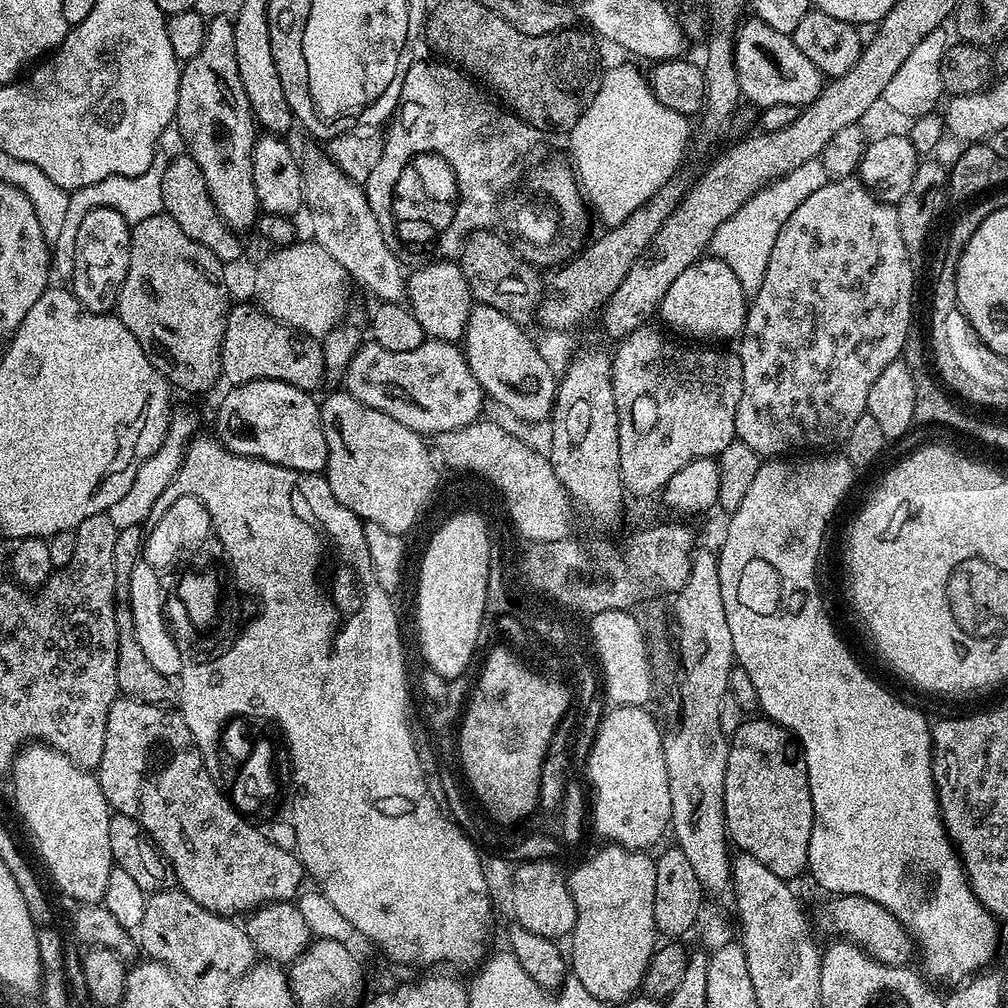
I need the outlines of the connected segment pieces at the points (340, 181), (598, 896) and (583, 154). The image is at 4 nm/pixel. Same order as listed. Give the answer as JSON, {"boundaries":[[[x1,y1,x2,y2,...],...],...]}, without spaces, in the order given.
{"boundaries":[[[313,145,301,151,299,159,304,206,313,221,313,241,329,251,349,277,374,294,377,301,401,303,407,297,406,272,403,263,386,246,363,187,349,179,319,145]],[[598,849,596,856,590,857,585,864,580,864,573,872,567,873,568,889,576,911,576,921,570,933,570,972,605,1006,620,1006,641,991,646,966,658,947,658,933,654,922,656,862,651,855,648,857,649,853,644,850,609,849]],[[620,64,609,72,607,69,601,75,598,94,594,94,594,102,590,102,590,106,582,114,582,118,578,118,578,122,567,137,568,144,572,147,570,163,595,219,597,216,608,228,626,222,626,218,630,218,630,214,634,214,638,206,645,204,667,180,672,179,679,169,676,167,679,166,684,151,688,148,688,140,690,144,688,124,690,124,689,117,662,106,662,102,654,98,647,75,643,71,640,73,634,65]]]}

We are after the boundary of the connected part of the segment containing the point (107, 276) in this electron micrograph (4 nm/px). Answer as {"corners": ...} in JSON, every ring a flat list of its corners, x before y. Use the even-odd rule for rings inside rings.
{"corners":[[92,209,81,220,75,238,74,272,70,290,87,312,111,313,130,266,132,228,117,210]]}

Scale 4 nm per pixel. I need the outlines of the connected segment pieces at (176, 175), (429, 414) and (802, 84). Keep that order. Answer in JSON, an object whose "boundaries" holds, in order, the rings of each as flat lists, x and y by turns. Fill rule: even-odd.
{"boundaries":[[[181,154,162,168,160,176,163,211,170,218,174,218,174,222,178,222,178,226,182,226,182,230,186,230,190,238,194,238,194,242,206,246,206,250,213,252,222,262,238,259,241,237,233,232,218,214,206,190,206,178,202,178,202,170,198,170,198,162,194,162,192,156]],[[425,339,418,350,382,350,382,346,371,342,361,343,360,348,350,358,348,369,342,377,343,391,349,392,358,402,370,406,374,410,382,410,382,414,390,414,394,422,402,422,402,426,410,426,410,430,421,434,439,434,442,432,459,432,468,424,475,424,481,419,486,397,478,378,470,370,468,360,463,351,455,343,446,340]],[[755,18,745,19,736,33,736,70,741,97,747,102,749,100,750,103,757,104,757,109,760,110,775,104,803,106,814,102,826,83,826,77,818,70,818,66,814,66,814,62,810,62,810,58,806,58,806,54,798,50,789,33,774,30]]]}

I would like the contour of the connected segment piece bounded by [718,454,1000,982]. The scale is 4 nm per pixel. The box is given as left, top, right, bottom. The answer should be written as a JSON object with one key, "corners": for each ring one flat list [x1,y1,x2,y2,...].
{"corners":[[816,454,813,460,788,460,792,458,768,458,763,461,758,470,758,474,754,474,754,482,750,482,750,490,746,490,746,498,742,498,742,506,738,506,736,512,731,513,727,517,728,529,724,532,724,545,718,548,718,559,720,565,718,566,718,578,720,579,720,586,722,588,722,606,726,612,726,623,730,626,730,638,732,639,732,645,734,646,734,654,736,655,735,663,740,665,742,670,750,676,750,682,754,684,754,690,757,691,757,702,759,704,759,711,763,713,767,719,773,720,775,724,780,724,782,727,788,729,789,733,793,737,796,736,799,747,802,749,802,755,806,766,808,767,808,785,812,791,812,805,814,806,814,826,812,827,812,833,810,834,810,842,808,843,808,866,807,871,812,872,812,876,816,879,816,884,820,888,825,888,826,891,832,892,831,894,843,894,846,896,865,896,870,902,876,902,878,906,882,906,890,914,894,914,894,918,899,924,904,927,904,931,908,933,911,943,914,945,915,951,918,953,918,960,920,956,920,964,924,967,922,969,923,975,927,977,929,981,934,980,956,980,954,982,963,982,979,973,981,970,987,969,988,964,996,956,996,947,1000,944,1000,932,998,927,998,921,991,912,987,912,982,905,978,902,978,898,973,894,972,887,968,885,968,878,964,875,964,865,960,862,960,857,956,855,956,848,952,844,951,838,948,836,948,832,944,828,944,821,940,819,940,804,936,801,936,787,932,784,932,730,930,727,930,720,927,720,922,713,916,708,911,708,908,704,903,704,896,696,891,696,882,685,876,680,871,680,870,677,864,673,864,668,858,661,852,657,850,649,844,645,842,637,836,633,836,628,832,625,832,620,828,617,828,612,824,609,824,600,820,597,820,588,816,585,816,559,820,556,820,547,824,544,824,531,828,528,828,523,832,520,832,515,836,512,836,507,844,500,844,495,852,488,852,475,854,475,854,469,852,463,842,454,836,454,836,456,824,456,828,454]]}

